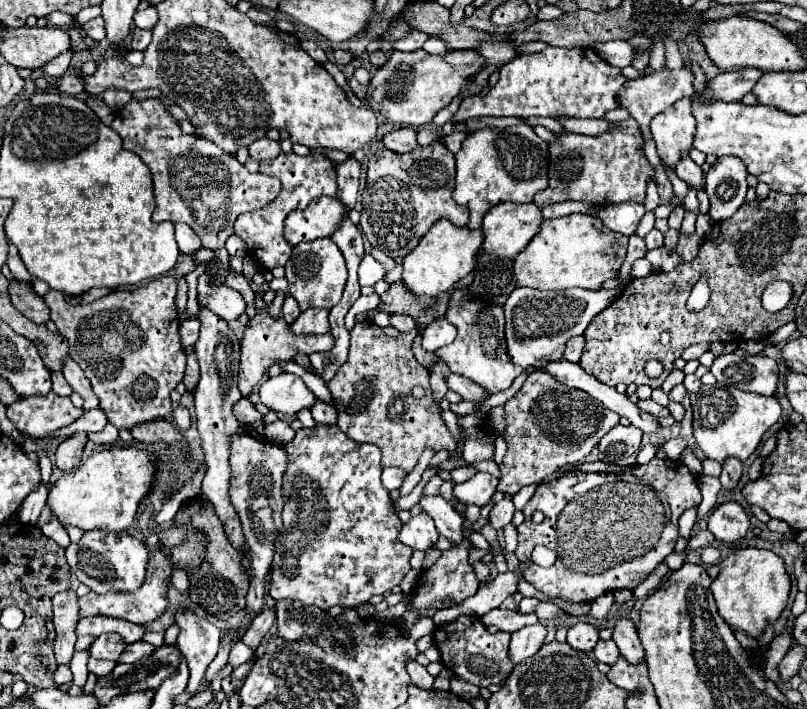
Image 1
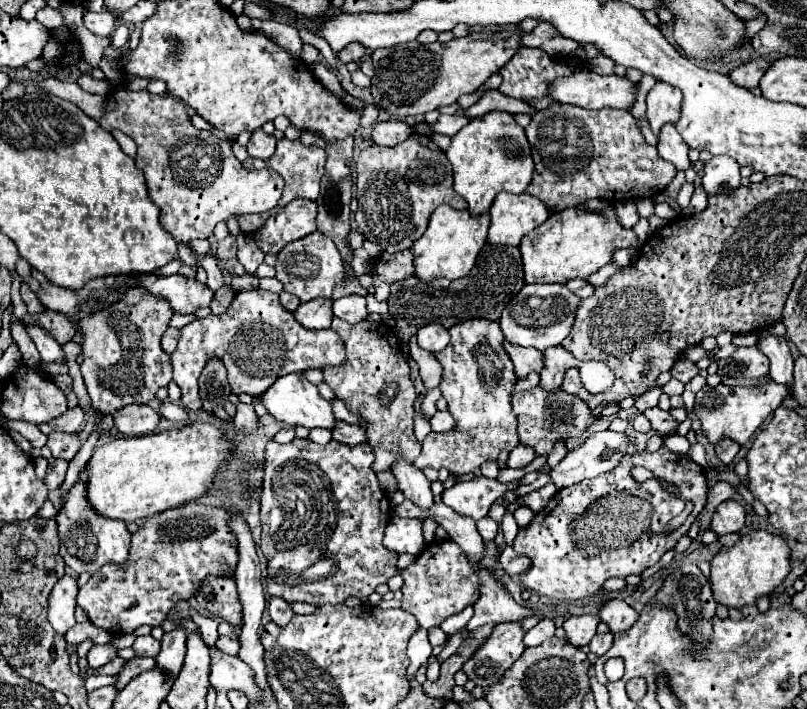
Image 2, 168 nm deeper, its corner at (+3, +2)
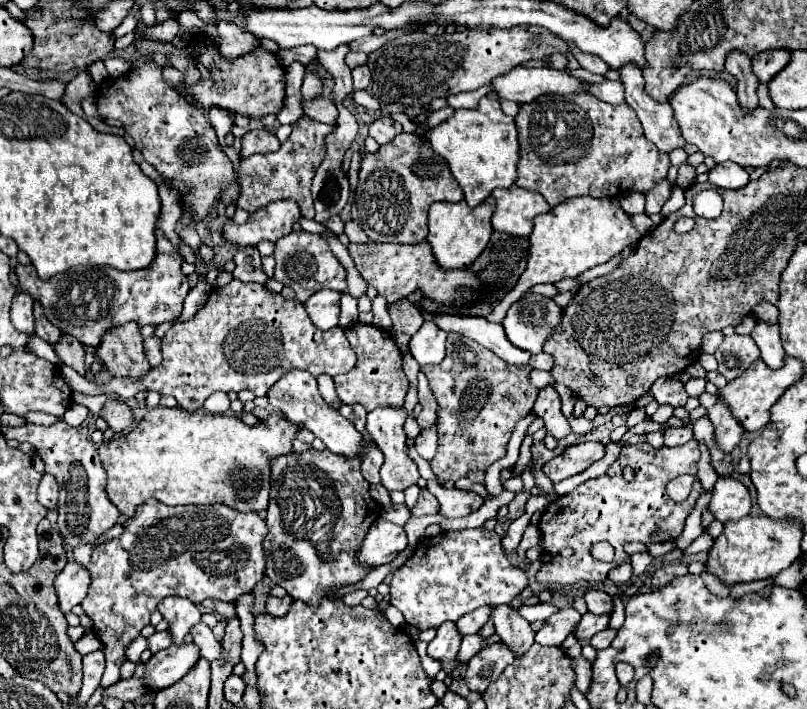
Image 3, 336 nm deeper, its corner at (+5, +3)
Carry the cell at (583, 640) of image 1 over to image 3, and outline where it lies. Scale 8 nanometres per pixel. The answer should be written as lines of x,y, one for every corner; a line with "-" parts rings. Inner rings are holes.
584,613
582,615
582,621
578,625
578,631
576,631
576,639
578,641
590,641
596,633
600,633
602,629
608,627
608,621
610,621
610,615
594,615
594,613

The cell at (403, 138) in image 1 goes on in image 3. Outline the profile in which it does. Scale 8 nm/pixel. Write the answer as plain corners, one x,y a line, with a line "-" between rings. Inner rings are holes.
380,117
370,125
370,137
374,137
380,145
392,141
398,133
402,133
402,125
392,117

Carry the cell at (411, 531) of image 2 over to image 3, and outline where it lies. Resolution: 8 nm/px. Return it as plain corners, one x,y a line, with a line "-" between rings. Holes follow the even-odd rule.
380,517
376,523
372,523
368,535
364,537
364,543
360,545
360,555
356,557
360,563
368,563
368,567
380,567
396,559
396,555
404,551
406,545
408,539
404,529

